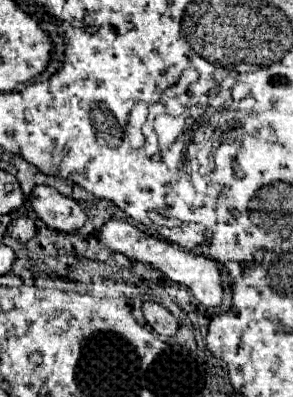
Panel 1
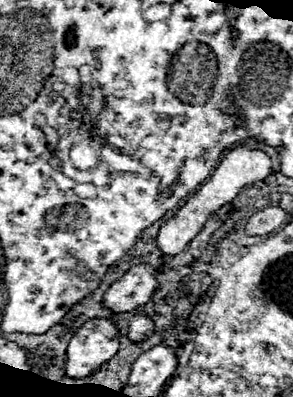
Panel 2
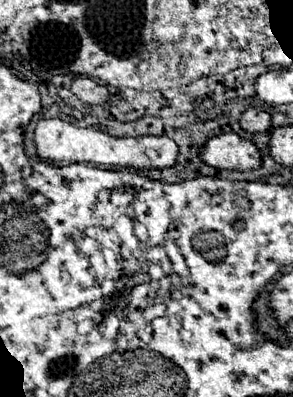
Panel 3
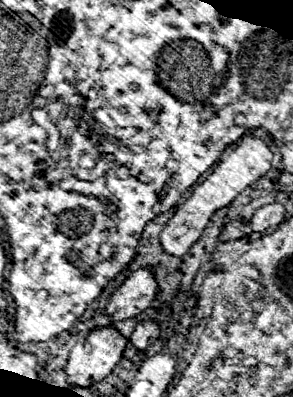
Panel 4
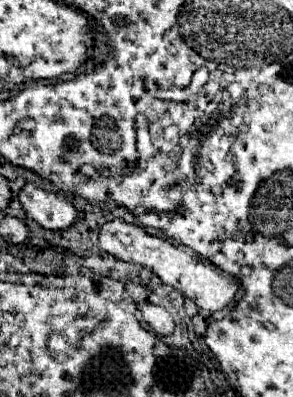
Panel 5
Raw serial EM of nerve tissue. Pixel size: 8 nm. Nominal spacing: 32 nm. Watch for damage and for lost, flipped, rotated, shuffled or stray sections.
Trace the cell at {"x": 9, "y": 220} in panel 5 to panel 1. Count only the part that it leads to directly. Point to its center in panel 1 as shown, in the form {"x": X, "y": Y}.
{"x": 23, "y": 230}

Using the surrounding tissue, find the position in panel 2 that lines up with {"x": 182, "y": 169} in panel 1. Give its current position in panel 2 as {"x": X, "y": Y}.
{"x": 128, "y": 156}

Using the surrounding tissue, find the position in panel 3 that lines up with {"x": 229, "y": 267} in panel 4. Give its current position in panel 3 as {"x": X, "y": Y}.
{"x": 153, "y": 92}

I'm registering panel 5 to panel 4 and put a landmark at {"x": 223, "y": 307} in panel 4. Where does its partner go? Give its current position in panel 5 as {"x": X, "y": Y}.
{"x": 60, "y": 299}

